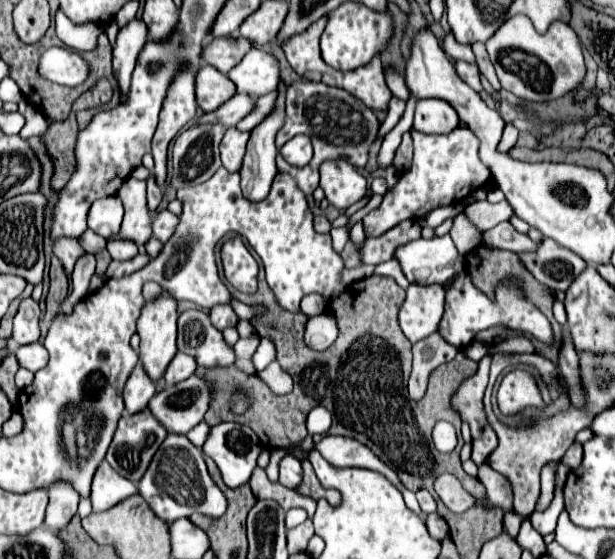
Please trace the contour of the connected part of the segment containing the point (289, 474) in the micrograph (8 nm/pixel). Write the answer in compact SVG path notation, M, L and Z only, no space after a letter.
M286 455L280 461L280 483L286 485L288 489L296 489L298 483L302 479L302 469L300 469L300 461L294 455Z

